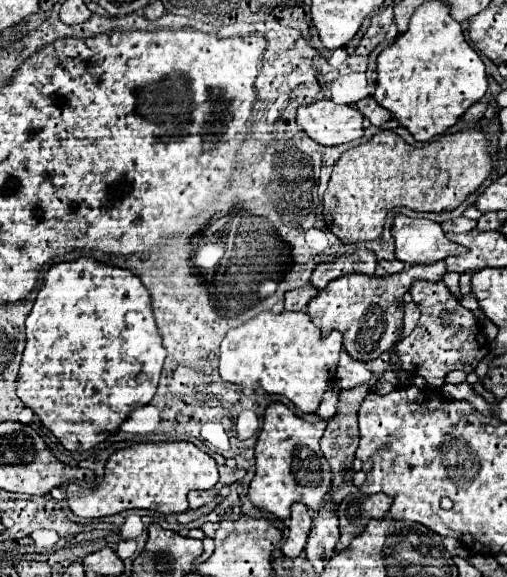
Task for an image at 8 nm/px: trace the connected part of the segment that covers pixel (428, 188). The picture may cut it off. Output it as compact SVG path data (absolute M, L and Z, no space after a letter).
M467 129L453 135L443 135L439 141L431 141L425 147L411 147L393 131L379 131L367 143L347 149L341 159L335 163L323 203L323 219L345 245L359 241L373 241L383 233L385 217L395 207L409 207L415 211L453 211L457 209L467 195L475 193L479 185L491 173L491 157L487 153L487 139L483 131Z

